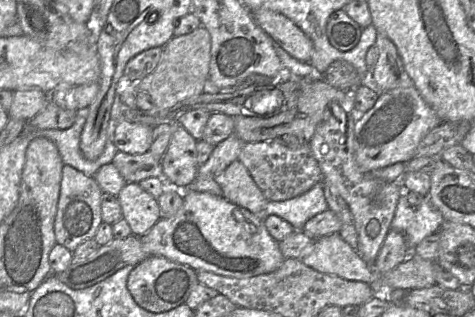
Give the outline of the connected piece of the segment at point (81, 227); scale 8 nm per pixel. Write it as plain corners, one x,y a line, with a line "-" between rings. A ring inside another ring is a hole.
64,164
54,222
54,233
58,244
73,252
81,243
95,237
100,224
103,222
101,212
102,194
103,191
94,177
86,176
72,166

